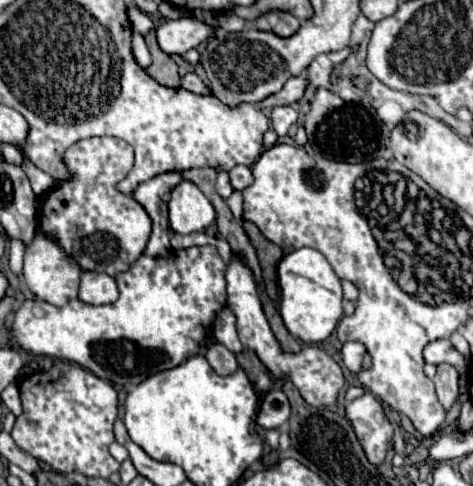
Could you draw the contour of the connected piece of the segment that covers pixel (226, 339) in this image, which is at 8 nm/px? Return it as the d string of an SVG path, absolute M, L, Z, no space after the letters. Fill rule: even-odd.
M223 308L219 316L215 318L213 324L213 336L217 342L227 346L233 354L239 354L243 350L243 344L237 336L237 326L235 326L235 314L229 308Z

